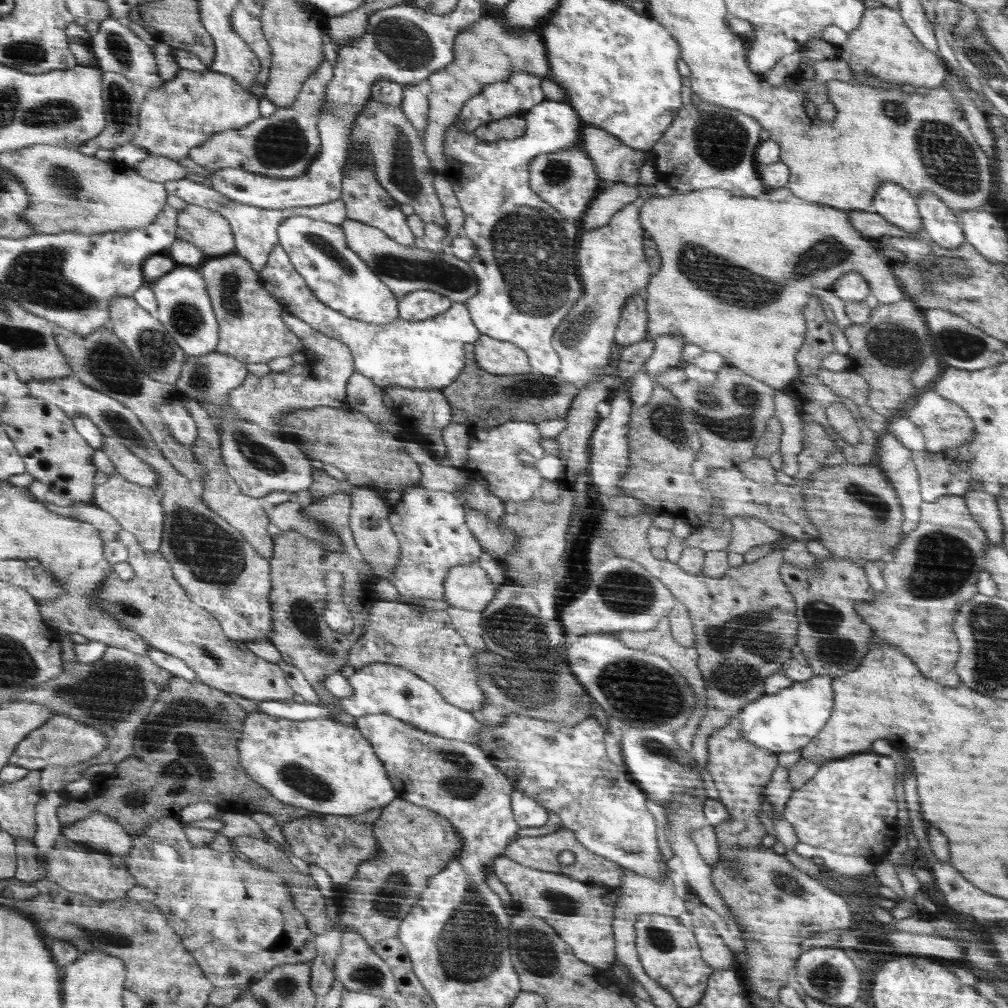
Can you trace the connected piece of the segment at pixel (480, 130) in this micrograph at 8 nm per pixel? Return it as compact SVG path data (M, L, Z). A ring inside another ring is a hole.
M512 114L500 120L479 126L473 133L483 142L499 142L499 140L514 140L524 136L527 130L524 116Z

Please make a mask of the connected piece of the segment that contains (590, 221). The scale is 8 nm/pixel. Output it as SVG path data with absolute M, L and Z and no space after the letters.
M614 183L605 186L601 190L600 196L592 201L587 215L579 220L580 231L596 230L607 226L613 215L624 210L627 205L634 203L637 199L639 199L639 190L633 188L632 185Z

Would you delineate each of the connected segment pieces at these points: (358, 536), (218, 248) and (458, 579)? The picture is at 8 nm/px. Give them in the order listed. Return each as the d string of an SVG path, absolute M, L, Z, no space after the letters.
M355 485L351 495L350 528L355 544L371 566L372 572L380 576L380 580L390 580L399 561L400 545L389 522L391 506L377 494L378 491L374 491L373 488Z
M189 204L186 210L180 212L178 238L195 244L209 258L235 254L237 250L235 229L231 225L231 220L211 208L197 204Z
M459 564L445 580L445 600L452 607L482 612L495 599L499 585L478 564Z

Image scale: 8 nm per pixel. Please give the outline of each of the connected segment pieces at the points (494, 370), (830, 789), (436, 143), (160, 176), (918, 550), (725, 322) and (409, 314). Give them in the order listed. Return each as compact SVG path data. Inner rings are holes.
M481 334L474 345L475 359L493 375L527 375L533 371L527 352L513 342Z
M854 754L823 763L804 786L794 790L783 810L783 818L794 828L799 842L850 856L871 858L876 864L887 858L889 850L898 840L896 820L896 766L890 755Z
M482 14L475 25L463 30L455 40L455 62L448 64L428 78L430 92L428 122L424 128L423 144L427 156L437 173L445 170L445 134L458 116L467 100L480 94L488 84L511 78L517 70L547 78L550 58L547 57L546 42L541 33L530 29L513 29L502 22Z
M151 155L146 160L142 160L142 162L131 167L144 178L164 184L168 181L184 179L188 173L187 169L180 165L177 160L165 156Z
M946 495L931 503L923 502L922 518L919 520L915 531L910 532L907 537L898 544L897 550L886 559L886 563L883 565L882 576L886 585L885 590L882 592L875 592L875 597L871 600L870 604L858 605L857 607L857 615L871 626L873 636L871 636L870 644L874 641L882 641L889 645L894 645L915 662L914 666L918 668L919 672L924 677L945 687L957 687L960 685L961 678L956 676L955 672L955 664L957 660L959 660L960 655L960 644L957 640L956 632L954 631L954 622L963 604L968 603L969 600L979 592L977 582L979 582L980 572L985 568L985 551L988 551L989 546L991 546L991 542L987 540L987 534L984 532L982 526L980 526L971 515L970 508L964 496Z
M780 186L775 190L768 190L758 197L734 196L732 192L723 189L700 189L684 194L670 194L670 196L655 195L650 197L641 208L643 227L647 229L650 238L657 242L661 254L661 267L653 273L649 280L645 299L648 301L649 312L649 338L653 340L660 335L670 334L681 336L685 344L697 344L706 352L719 352L726 360L725 366L738 367L742 372L748 373L752 378L761 380L773 390L784 391L788 384L799 374L798 350L803 346L807 332L806 306L814 288L828 289L830 284L843 278L849 272L857 272L869 284L872 294L882 304L894 304L902 298L902 292L888 270L888 264L882 262L878 256L878 248L868 240L862 238L854 225L851 224L850 211L841 211L828 205L820 205L801 200L792 193L787 186Z
M415 290L398 298L399 318L404 320L428 320L446 312L454 302L431 290Z

